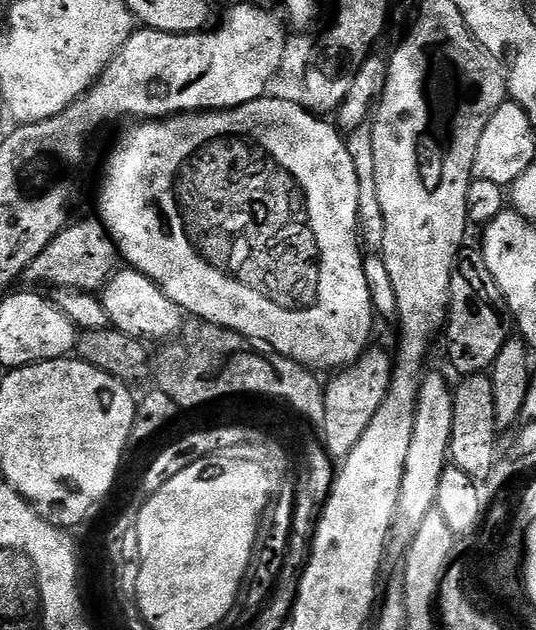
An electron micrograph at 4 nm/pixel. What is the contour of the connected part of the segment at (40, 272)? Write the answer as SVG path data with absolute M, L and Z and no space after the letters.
M95 222L74 223L53 235L46 247L34 257L26 272L27 278L36 283L49 283L52 289L73 287L79 291L99 292L117 270L118 252Z

